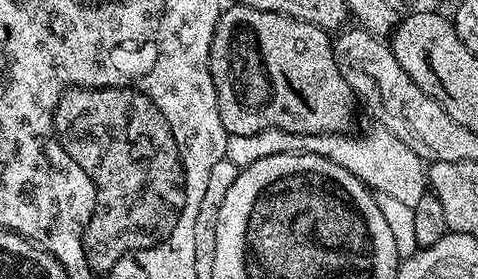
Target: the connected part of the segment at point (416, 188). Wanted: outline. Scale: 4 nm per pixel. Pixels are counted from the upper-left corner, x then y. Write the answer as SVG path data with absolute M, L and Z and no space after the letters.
M375 127L372 133L367 133L364 137L347 137L337 133L322 133L321 135L305 135L304 133L286 133L280 129L267 129L263 133L258 133L250 137L249 135L228 136L226 160L240 167L257 163L259 159L265 159L271 155L281 155L282 153L312 153L321 155L339 167L345 167L361 183L365 183L367 188L378 194L381 215L385 215L389 222L389 231L393 231L393 240L397 242L397 251L400 258L412 257L416 249L419 248L416 238L415 224L413 223L413 209L417 207L421 197L429 191L429 169L422 157L418 157L412 149L405 147L389 130L382 127Z

